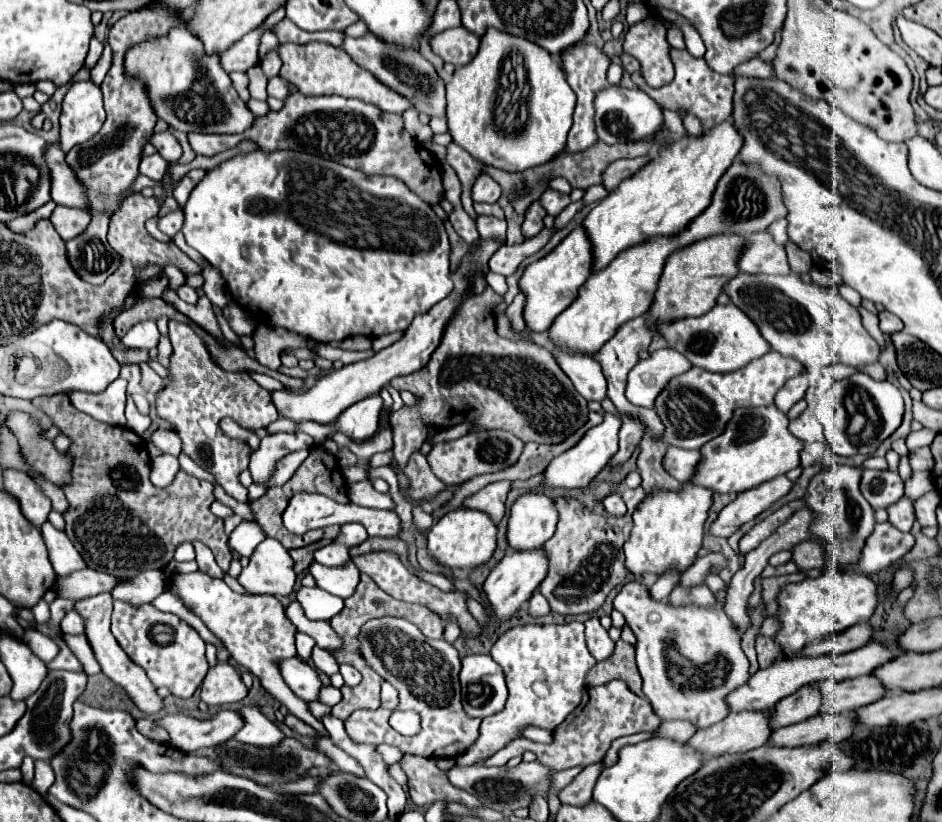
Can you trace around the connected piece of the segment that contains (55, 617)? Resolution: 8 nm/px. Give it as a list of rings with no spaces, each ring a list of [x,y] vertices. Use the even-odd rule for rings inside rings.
[[[56,598],[56,600],[50,604],[50,614],[52,614],[50,624],[48,624],[48,626],[40,626],[40,624],[38,624],[38,630],[40,630],[40,632],[44,632],[46,636],[54,636],[54,632],[58,630],[58,626],[60,626],[62,618],[66,616],[66,612],[68,612],[68,610],[72,610],[72,606],[74,606],[74,604],[76,604],[76,602],[74,602],[74,598],[72,598],[72,600]]]

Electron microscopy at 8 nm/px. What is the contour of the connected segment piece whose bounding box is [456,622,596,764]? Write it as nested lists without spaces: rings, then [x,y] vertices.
[[[528,624],[510,628],[492,646],[490,656],[502,666],[508,684],[508,702],[500,714],[482,720],[478,740],[456,758],[456,764],[484,762],[510,740],[518,736],[518,730],[526,724],[536,724],[546,730],[554,730],[564,718],[580,704],[582,688],[588,670],[596,664],[584,642],[584,624]]]

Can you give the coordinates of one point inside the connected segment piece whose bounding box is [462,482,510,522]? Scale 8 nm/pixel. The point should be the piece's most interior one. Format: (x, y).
(491, 499)

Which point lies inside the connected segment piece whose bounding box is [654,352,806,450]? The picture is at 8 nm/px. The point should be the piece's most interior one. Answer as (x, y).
(695, 406)

